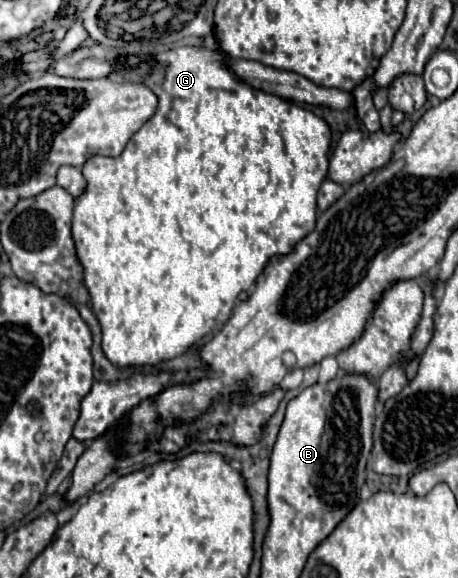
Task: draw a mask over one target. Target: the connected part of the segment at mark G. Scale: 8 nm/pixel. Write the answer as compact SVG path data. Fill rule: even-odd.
M206 37L200 47L178 47L170 51L158 51L152 57L152 63L158 67L144 81L158 95L158 109L150 121L146 121L130 139L120 157L90 157L82 173L88 181L86 193L76 199L74 217L72 217L72 239L76 243L76 257L84 269L84 287L90 293L90 307L102 329L102 351L106 359L122 367L138 365L158 365L162 361L174 359L188 351L190 345L204 339L214 327L220 327L232 315L232 309L242 291L250 291L256 283L256 277L262 273L264 265L274 255L290 253L292 245L300 237L308 235L316 223L316 195L320 183L326 179L328 171L328 147L330 147L330 129L324 119L316 117L308 108L292 105L276 95L256 91L250 85L244 85L226 65L218 53L214 37Z

